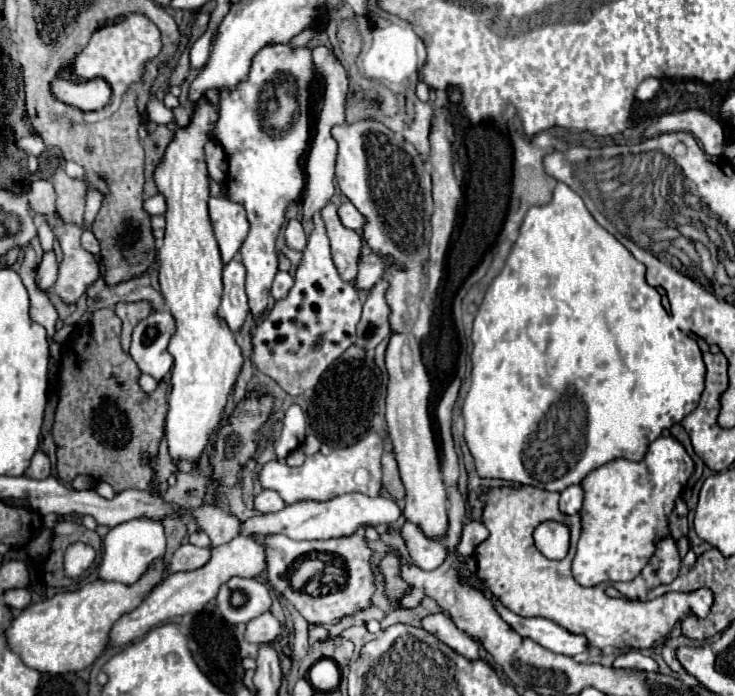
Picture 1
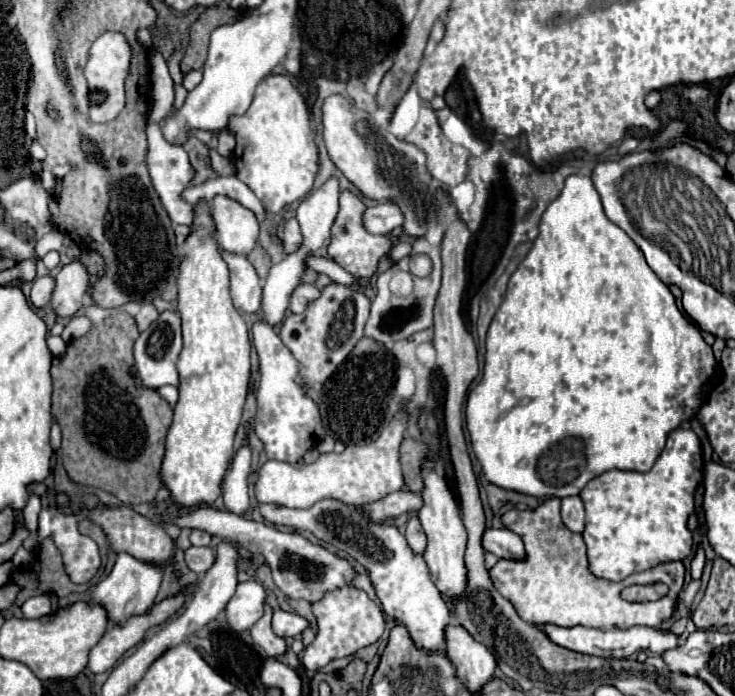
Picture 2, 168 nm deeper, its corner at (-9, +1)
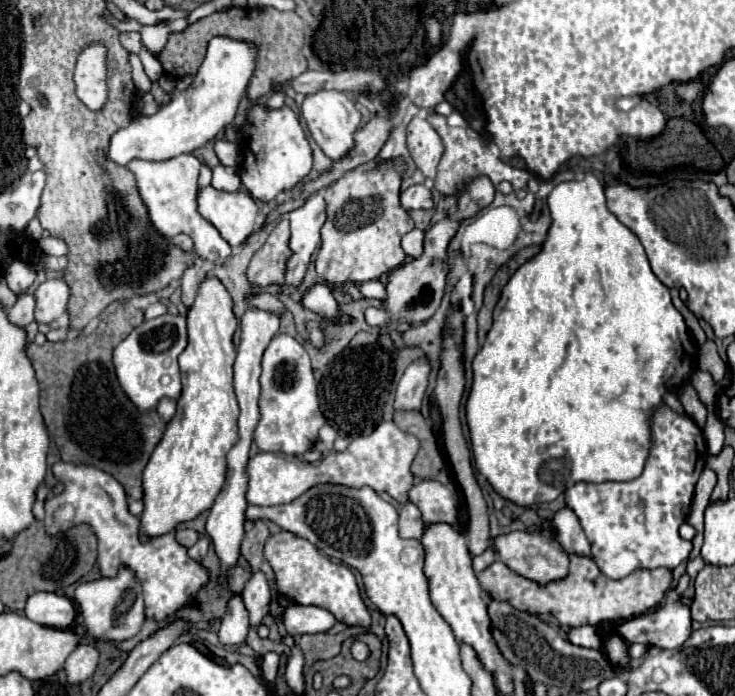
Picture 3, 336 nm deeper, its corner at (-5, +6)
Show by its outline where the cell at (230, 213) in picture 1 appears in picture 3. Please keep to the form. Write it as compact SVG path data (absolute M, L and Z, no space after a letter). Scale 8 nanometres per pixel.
M207 186L199 192L197 202L199 214L211 222L231 246L239 246L255 232L259 208L245 190L231 194Z

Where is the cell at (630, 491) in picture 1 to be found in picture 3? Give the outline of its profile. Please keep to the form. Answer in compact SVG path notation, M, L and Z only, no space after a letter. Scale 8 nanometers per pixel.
M659 406L651 418L653 444L645 470L629 482L577 482L565 492L567 506L579 516L583 532L591 544L591 554L599 570L617 580L637 568L675 568L689 558L691 542L679 536L679 526L687 518L683 508L691 506L699 474L709 458L703 430L687 416Z

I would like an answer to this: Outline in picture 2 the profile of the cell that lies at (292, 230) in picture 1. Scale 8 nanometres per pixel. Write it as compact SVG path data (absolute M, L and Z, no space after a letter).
M287 219L285 221L285 229L283 229L283 253L289 255L291 251L295 251L295 247L299 247L301 239L303 237L301 237L297 219Z

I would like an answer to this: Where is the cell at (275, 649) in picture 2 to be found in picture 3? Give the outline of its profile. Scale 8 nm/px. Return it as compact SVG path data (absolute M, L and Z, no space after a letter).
M255 572L251 576L251 580L247 582L247 586L243 590L243 600L249 610L251 628L257 630L261 626L263 618L269 614L269 606L271 606L271 592L269 592L263 572Z

